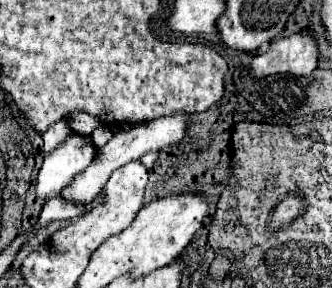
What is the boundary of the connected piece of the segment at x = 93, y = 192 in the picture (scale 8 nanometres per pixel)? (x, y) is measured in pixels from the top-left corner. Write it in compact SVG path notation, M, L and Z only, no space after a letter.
M173 114L173 116L165 116L147 124L141 124L129 132L121 132L121 134L113 134L113 138L97 148L97 156L93 158L93 162L87 166L87 170L83 170L83 174L75 176L75 182L71 182L71 186L65 186L61 190L61 198L71 202L71 204L81 204L81 206L89 206L99 192L103 190L103 184L109 180L109 176L113 174L113 170L117 170L119 166L141 158L143 154L147 154L149 150L159 152L161 148L169 146L169 144L177 144L181 142L181 138L187 132L187 124L189 124L189 114Z

